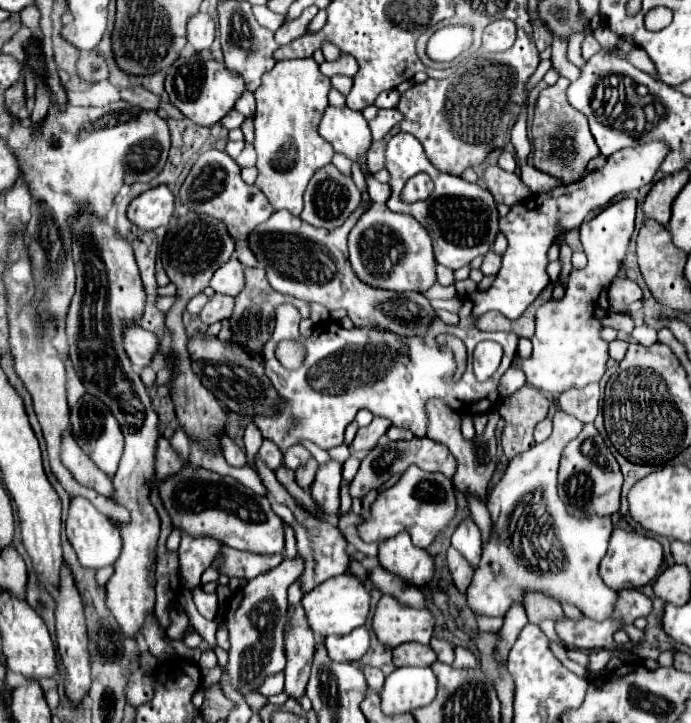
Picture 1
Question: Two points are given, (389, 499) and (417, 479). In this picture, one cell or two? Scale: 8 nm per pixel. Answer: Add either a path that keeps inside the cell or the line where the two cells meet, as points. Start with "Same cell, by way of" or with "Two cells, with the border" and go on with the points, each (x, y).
Same cell, by way of (401, 489)

